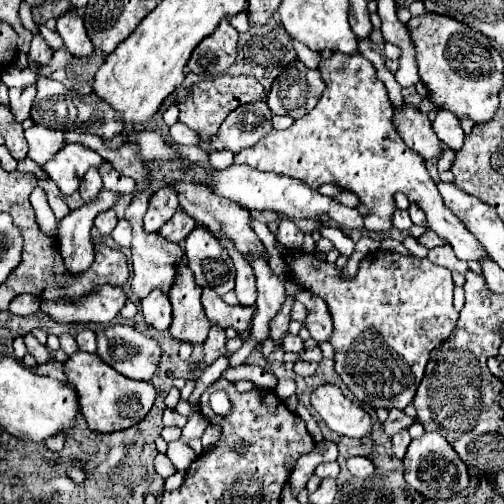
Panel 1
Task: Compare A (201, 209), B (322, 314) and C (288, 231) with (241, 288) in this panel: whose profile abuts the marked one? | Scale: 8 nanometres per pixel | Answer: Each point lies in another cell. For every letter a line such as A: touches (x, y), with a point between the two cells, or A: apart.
A: touches (233, 245)
B: apart
C: apart

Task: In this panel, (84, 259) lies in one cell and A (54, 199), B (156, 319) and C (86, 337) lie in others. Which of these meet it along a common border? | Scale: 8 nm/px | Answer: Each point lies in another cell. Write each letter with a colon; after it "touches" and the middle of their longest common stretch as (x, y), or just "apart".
A: touches (63, 216)
B: apart
C: apart

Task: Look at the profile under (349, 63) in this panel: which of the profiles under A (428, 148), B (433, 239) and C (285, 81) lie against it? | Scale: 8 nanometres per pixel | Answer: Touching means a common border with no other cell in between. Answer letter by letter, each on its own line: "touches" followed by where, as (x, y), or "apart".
A: touches (403, 139)
B: touches (438, 235)
C: touches (319, 96)

